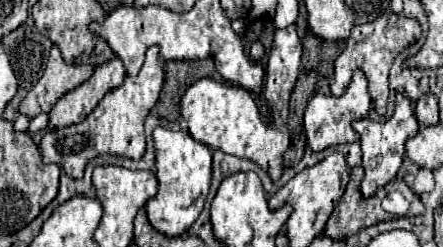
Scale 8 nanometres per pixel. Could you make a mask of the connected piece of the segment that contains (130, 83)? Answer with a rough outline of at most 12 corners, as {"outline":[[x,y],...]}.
{"outline":[[159,47],[79,125],[41,139],[45,163],[81,179],[103,153],[141,159],[163,87]]}

